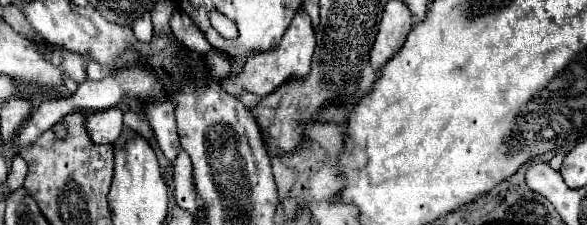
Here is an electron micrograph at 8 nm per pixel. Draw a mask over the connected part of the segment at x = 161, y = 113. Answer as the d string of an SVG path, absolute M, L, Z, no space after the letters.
M169 98L163 102L149 102L145 104L145 116L157 136L157 142L165 156L173 162L181 144L179 144L179 134L177 134L177 124L175 124L175 106Z

